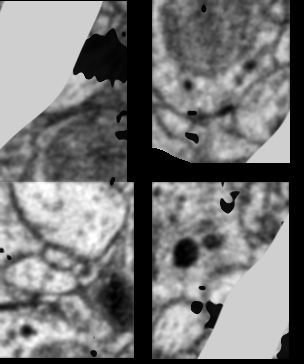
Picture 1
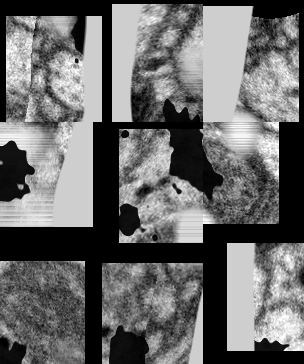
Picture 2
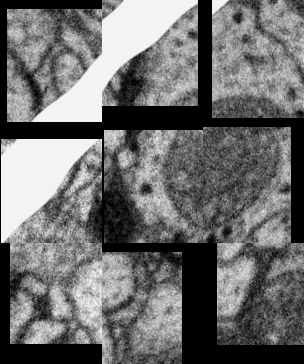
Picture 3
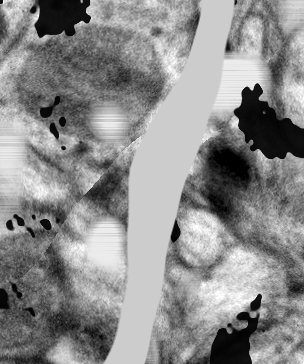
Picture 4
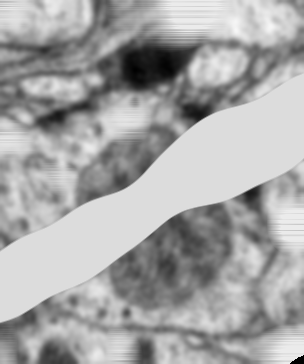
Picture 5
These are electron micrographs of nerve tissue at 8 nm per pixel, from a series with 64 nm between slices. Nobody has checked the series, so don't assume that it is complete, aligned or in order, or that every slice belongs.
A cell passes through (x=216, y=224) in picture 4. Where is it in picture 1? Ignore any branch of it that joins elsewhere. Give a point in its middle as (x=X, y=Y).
(x=176, y=328)

